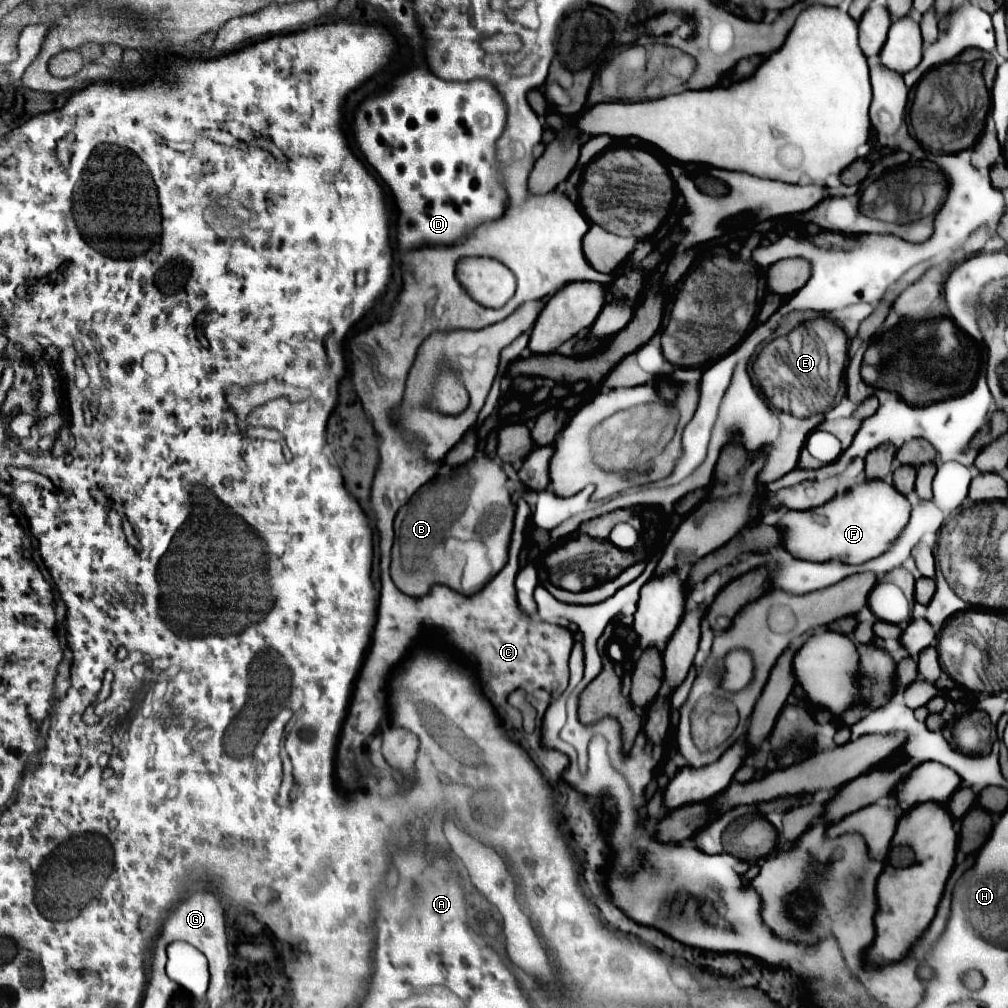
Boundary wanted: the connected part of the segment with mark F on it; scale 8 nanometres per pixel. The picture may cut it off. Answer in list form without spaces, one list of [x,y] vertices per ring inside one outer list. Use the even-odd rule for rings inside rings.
[[[865,478],[815,508],[815,514],[827,516],[827,524],[817,524],[809,514],[787,510],[775,526],[781,530],[781,546],[795,558],[813,562],[835,558],[847,564],[863,564],[889,548],[907,524],[909,512],[909,500],[893,484],[879,478]]]

